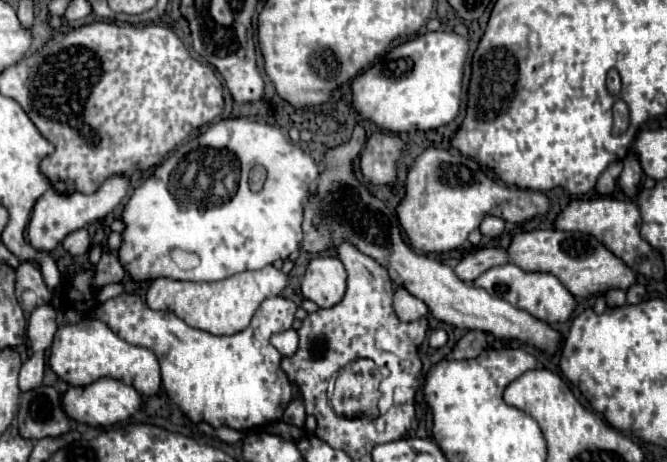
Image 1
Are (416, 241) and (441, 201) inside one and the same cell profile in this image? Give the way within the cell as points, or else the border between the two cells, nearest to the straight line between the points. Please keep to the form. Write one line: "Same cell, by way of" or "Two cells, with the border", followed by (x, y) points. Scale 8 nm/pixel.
Same cell, by way of (416, 239)

